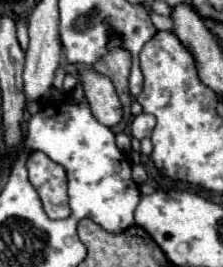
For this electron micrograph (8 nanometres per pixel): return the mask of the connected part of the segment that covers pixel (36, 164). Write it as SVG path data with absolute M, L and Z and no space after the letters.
M33 152L27 160L29 180L41 196L49 218L67 218L71 214L67 198L67 174L65 168L53 162L43 152Z

